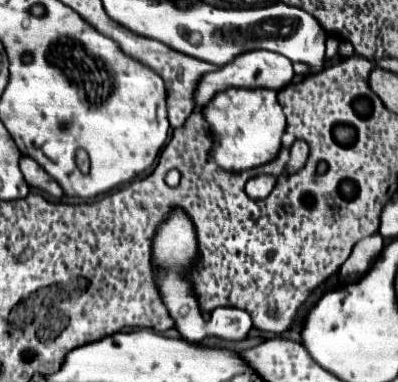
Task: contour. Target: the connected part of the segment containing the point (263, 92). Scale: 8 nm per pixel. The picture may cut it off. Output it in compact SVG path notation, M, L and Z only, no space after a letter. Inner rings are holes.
M229 89L213 97L213 101L207 103L203 109L205 121L211 125L211 131L219 135L219 141L215 143L211 155L215 163L227 171L243 171L253 169L269 163L269 159L275 159L281 149L281 137L285 133L285 115L281 111L281 105L277 103L277 93L271 89Z

